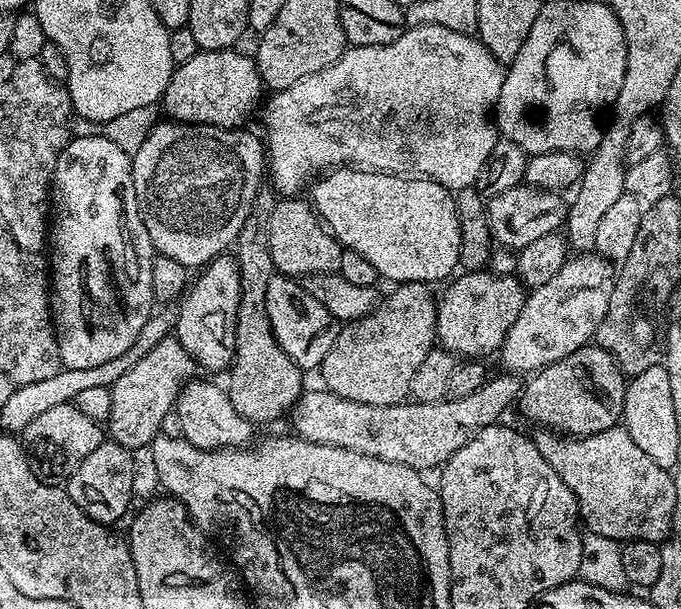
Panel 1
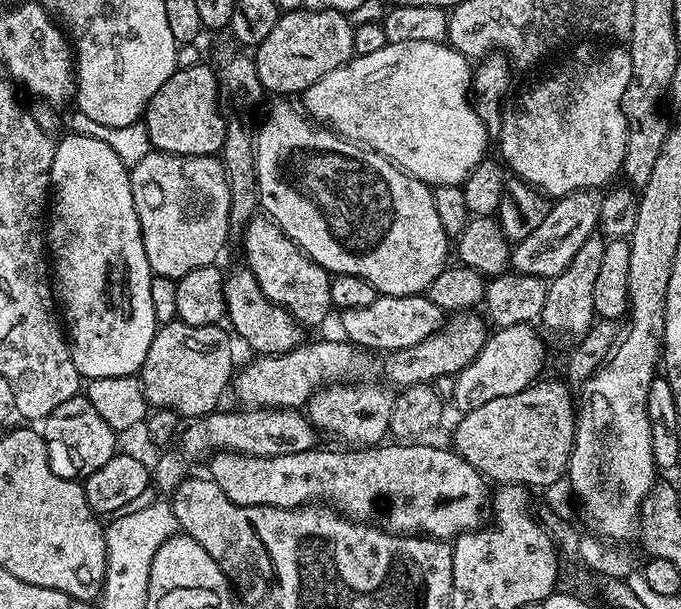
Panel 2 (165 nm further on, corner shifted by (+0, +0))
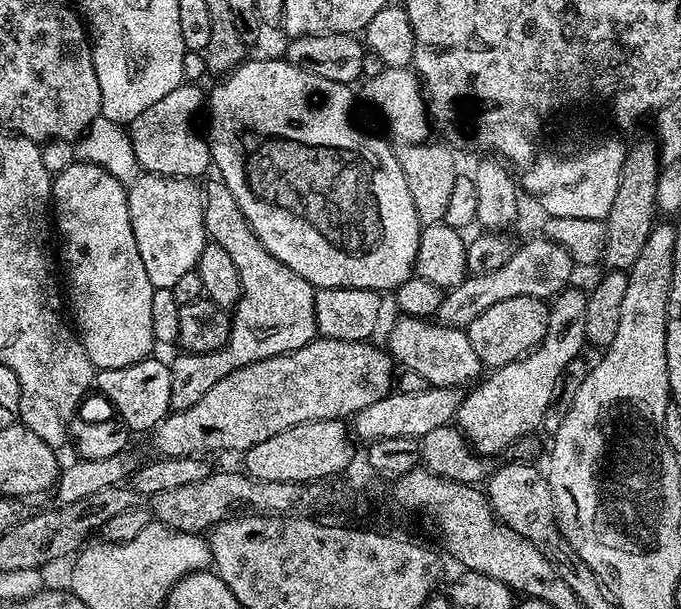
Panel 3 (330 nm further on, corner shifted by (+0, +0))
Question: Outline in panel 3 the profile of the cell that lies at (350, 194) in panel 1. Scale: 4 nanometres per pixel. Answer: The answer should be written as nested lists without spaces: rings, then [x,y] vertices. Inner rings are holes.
[[[286,58],[280,60],[252,60],[245,59],[234,71],[229,72],[223,77],[222,82],[216,82],[212,92],[206,96],[206,116],[208,112],[208,132],[206,128],[206,139],[208,141],[208,152],[212,156],[212,163],[219,179],[224,181],[224,185],[230,190],[230,194],[234,194],[234,202],[238,206],[238,210],[242,210],[242,214],[246,218],[246,222],[254,230],[254,234],[262,242],[262,246],[266,246],[266,250],[270,250],[270,254],[274,254],[274,258],[278,258],[278,262],[282,262],[286,266],[290,266],[290,270],[294,270],[294,274],[302,274],[302,278],[306,278],[306,282],[310,282],[312,287],[318,288],[372,288],[376,292],[384,294],[389,290],[394,290],[398,286],[402,286],[402,282],[406,282],[414,275],[416,266],[416,255],[418,254],[418,246],[420,245],[420,229],[422,227],[418,214],[414,210],[414,198],[410,198],[410,190],[406,186],[406,174],[402,174],[402,166],[398,166],[398,158],[394,151],[393,145],[387,139],[379,140],[376,136],[367,136],[360,128],[352,125],[352,116],[348,111],[352,108],[352,91],[353,89],[347,84],[339,84],[330,78],[318,78],[318,74],[310,74],[306,70],[302,70],[298,66],[294,66]]]

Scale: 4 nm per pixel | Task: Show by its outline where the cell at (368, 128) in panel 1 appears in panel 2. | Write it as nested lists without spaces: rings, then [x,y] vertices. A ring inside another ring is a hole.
[[[447,42],[387,43],[372,54],[353,55],[348,63],[338,66],[338,70],[330,70],[330,74],[318,78],[318,82],[302,94],[302,108],[317,125],[369,152],[379,152],[423,184],[460,186],[474,166],[485,159],[490,143],[485,124],[472,105],[473,71],[469,57]]]

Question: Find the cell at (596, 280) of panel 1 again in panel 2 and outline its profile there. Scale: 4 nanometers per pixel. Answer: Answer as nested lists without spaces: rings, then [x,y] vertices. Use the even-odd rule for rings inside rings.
[[[529,323],[495,329],[487,337],[478,358],[456,373],[451,403],[457,404],[461,413],[474,410],[491,399],[520,393],[539,379],[543,373],[541,370],[546,358],[546,348],[534,328]]]

